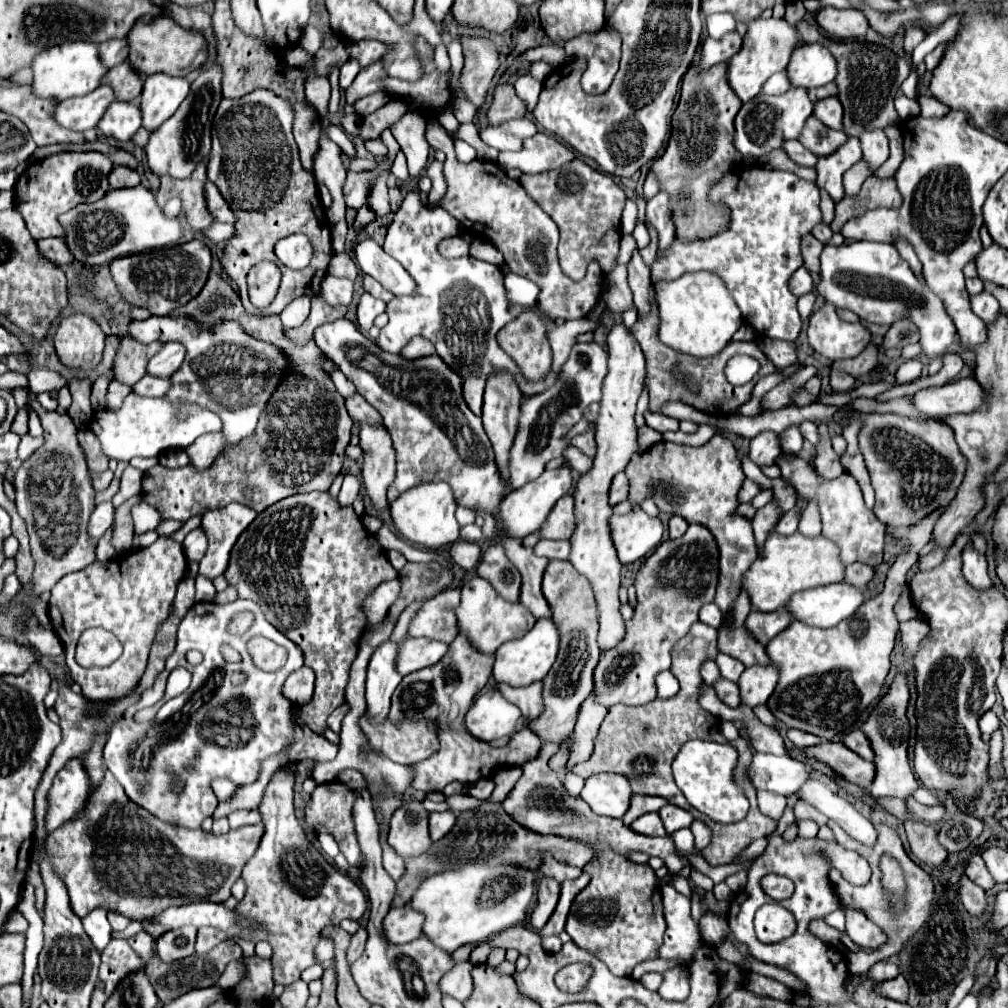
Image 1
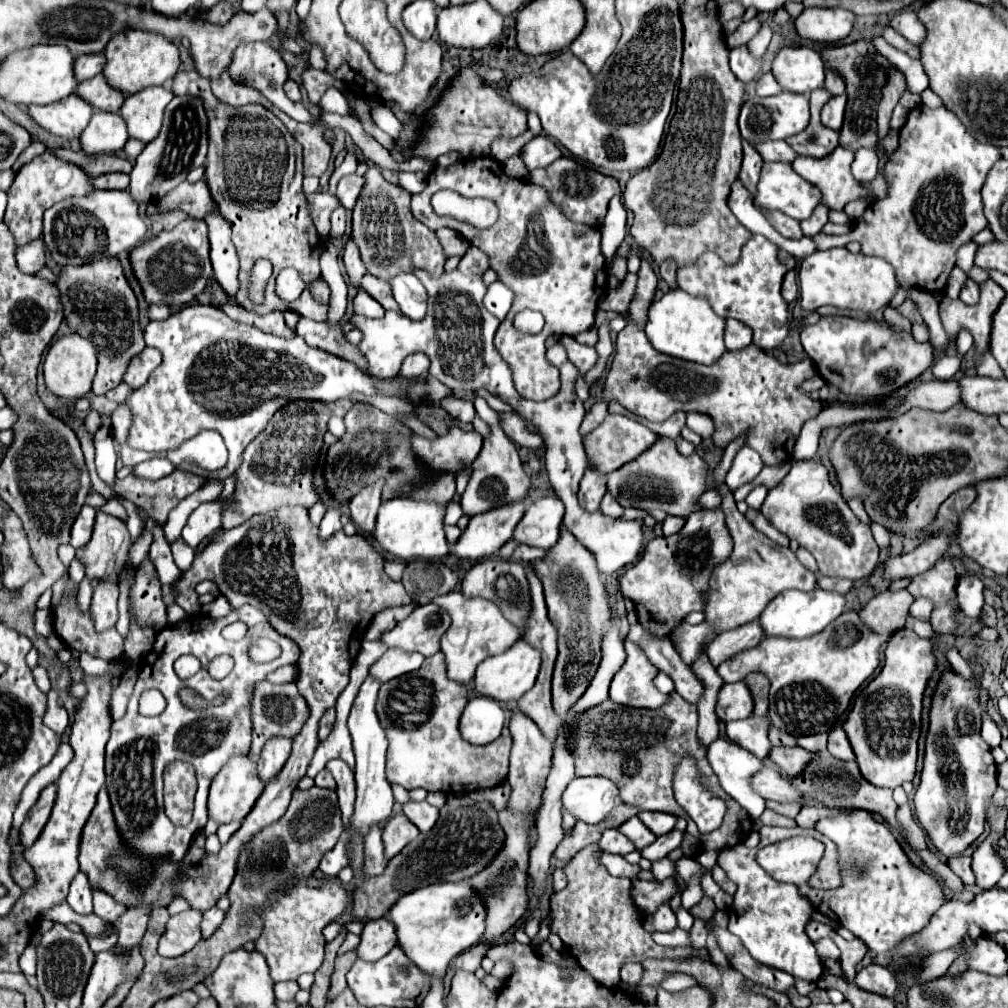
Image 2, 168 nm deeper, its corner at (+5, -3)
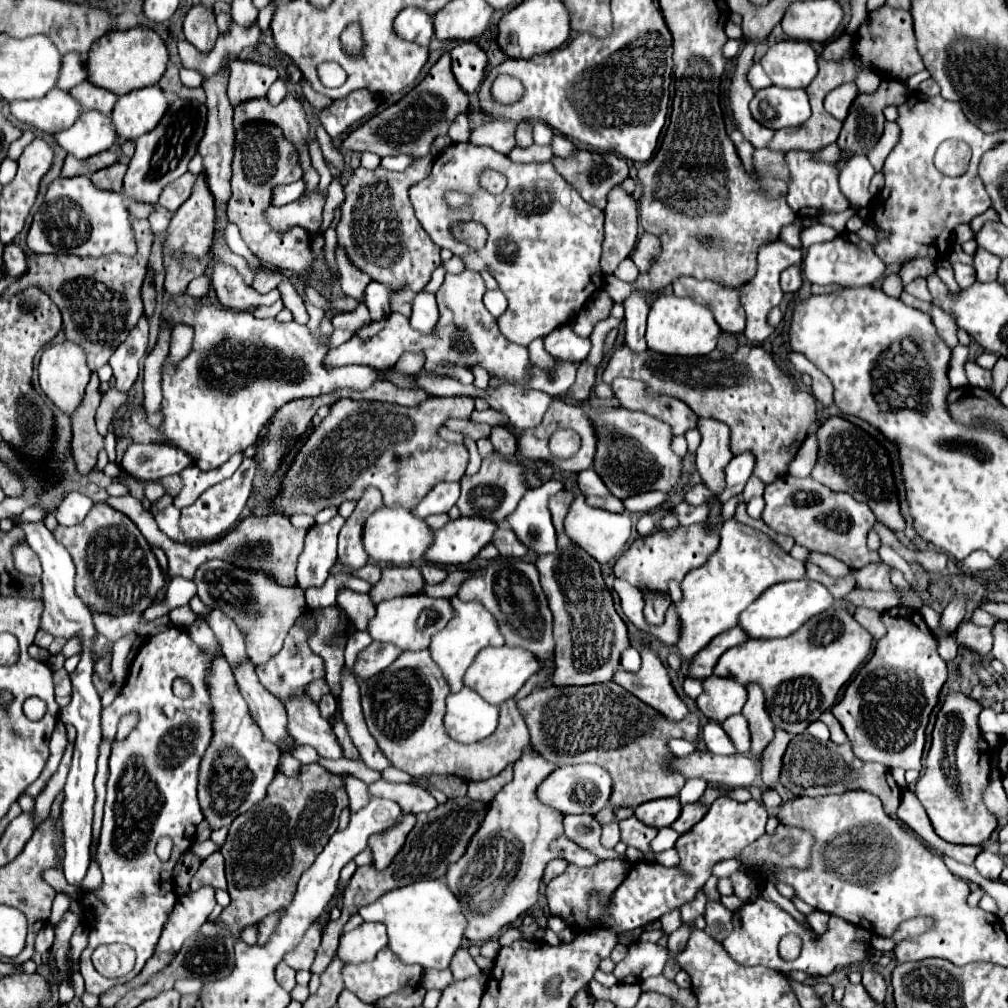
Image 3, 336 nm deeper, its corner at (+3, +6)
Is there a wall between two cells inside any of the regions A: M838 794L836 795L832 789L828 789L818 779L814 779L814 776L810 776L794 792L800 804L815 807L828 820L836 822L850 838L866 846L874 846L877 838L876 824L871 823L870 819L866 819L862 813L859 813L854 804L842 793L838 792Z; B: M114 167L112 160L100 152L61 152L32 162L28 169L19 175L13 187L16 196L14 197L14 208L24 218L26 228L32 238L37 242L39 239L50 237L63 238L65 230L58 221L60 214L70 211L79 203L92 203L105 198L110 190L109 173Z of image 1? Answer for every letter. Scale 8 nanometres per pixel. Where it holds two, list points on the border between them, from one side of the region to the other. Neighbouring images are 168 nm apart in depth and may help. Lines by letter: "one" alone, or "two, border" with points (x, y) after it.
A: one
B: one

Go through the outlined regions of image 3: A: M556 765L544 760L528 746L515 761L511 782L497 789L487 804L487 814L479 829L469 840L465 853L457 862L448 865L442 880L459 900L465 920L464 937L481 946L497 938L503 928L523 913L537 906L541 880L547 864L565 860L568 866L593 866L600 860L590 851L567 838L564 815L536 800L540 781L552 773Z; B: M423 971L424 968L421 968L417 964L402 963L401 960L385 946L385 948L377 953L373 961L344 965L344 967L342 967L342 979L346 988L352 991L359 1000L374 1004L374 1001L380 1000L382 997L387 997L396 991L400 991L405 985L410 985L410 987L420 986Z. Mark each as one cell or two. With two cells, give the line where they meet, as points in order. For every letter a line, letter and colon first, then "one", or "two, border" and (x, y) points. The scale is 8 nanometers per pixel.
A: one
B: one

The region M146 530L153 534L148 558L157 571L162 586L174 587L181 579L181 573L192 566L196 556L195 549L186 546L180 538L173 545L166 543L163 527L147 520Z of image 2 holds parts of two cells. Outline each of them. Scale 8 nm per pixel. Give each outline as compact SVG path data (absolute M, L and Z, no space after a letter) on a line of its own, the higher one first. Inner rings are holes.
M147 520L146 530L153 534L148 558L157 571L159 581L162 586L174 587L181 579L182 570L174 562L171 547L165 540L163 527L156 525L154 521Z
M181 538L173 543L173 545L170 545L170 547L176 566L179 567L182 572L187 571L196 558L195 549L186 546Z

